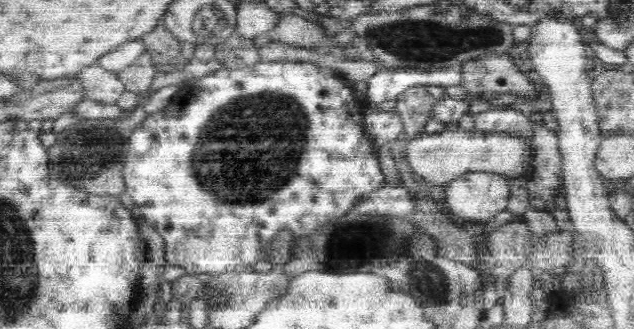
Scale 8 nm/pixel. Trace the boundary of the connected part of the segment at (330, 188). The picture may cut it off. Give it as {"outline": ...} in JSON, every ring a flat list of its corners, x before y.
{"outline":[[260,61,255,63,253,66,238,68,238,69,225,69,221,68,214,73,205,75,205,77,191,80,185,89,178,91,169,103,169,107,165,107,161,112,155,112,149,114,146,118,138,125,135,125,130,137,129,153,127,159,124,161,124,184,126,185,126,193,133,199,135,205,141,210,145,220,149,225,153,226,158,233,162,236,165,243,165,257,167,263,170,265,178,265,187,272,202,272,213,275,226,274,231,270,243,269,247,265,255,265,261,263,261,261,269,261,269,254,272,251,273,239,277,238,282,231,287,230,291,233,292,237,309,237,311,233,319,231,335,221,336,219,344,217,348,213,355,211,355,207,359,207,363,201,367,200,369,196,375,192,379,192,387,185,385,181,385,173,381,169,381,163,379,163,379,146,376,142,368,137,368,133,363,129,363,113,361,109,349,109,349,105,343,105,341,99,341,93,339,93,339,87,351,87,351,81,343,81,343,79,337,79,335,77,335,70,329,66,319,66,317,63,312,61]]}

